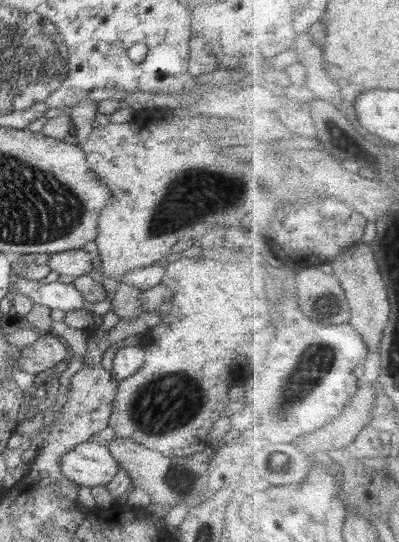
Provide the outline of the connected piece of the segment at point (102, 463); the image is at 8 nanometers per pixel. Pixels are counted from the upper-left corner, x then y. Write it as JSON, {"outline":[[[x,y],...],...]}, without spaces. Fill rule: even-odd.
{"outline":[[[99,441],[79,443],[59,459],[60,471],[78,485],[105,486],[119,468],[117,459]]]}

